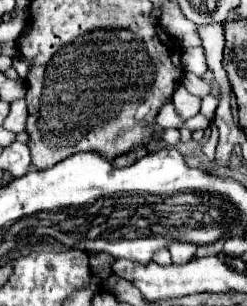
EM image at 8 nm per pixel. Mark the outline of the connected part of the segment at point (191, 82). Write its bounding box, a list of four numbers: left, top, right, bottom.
[184,71,211,98]

